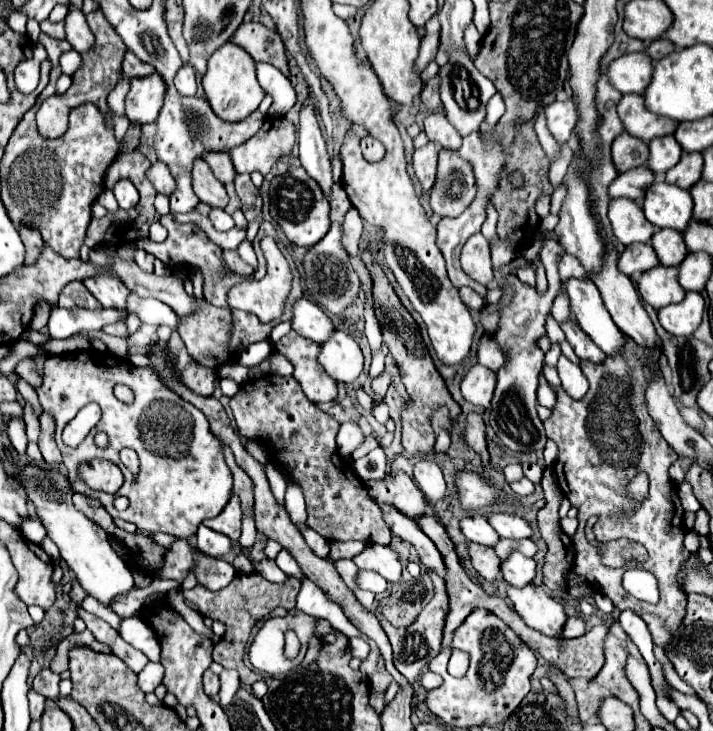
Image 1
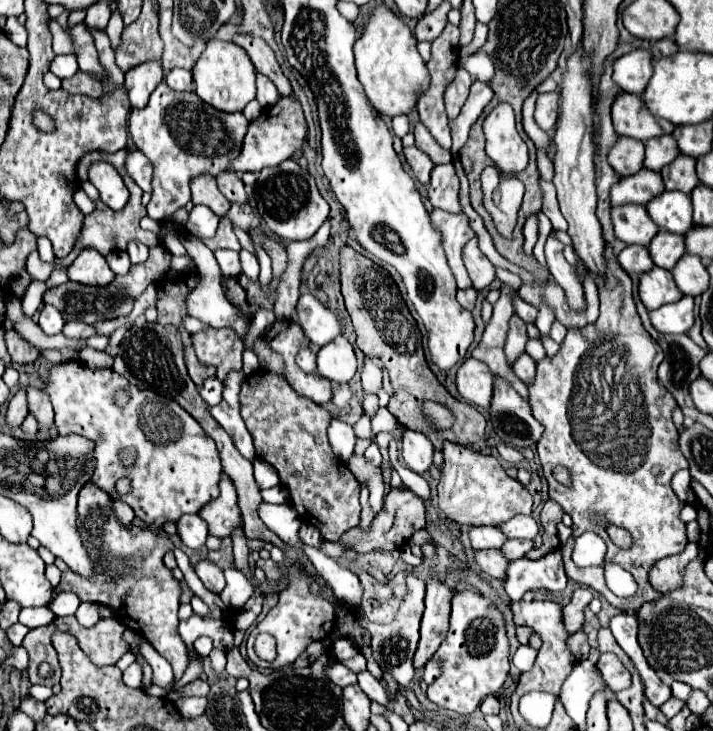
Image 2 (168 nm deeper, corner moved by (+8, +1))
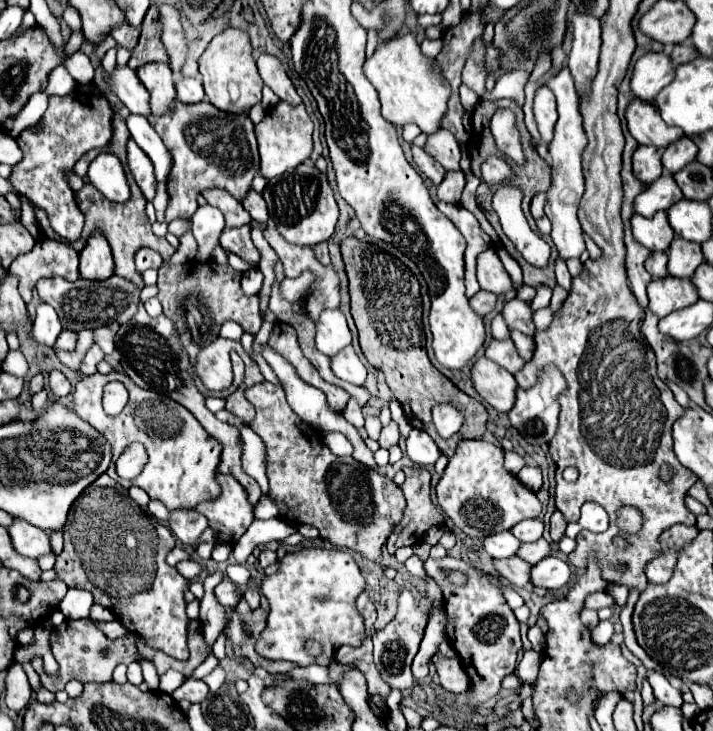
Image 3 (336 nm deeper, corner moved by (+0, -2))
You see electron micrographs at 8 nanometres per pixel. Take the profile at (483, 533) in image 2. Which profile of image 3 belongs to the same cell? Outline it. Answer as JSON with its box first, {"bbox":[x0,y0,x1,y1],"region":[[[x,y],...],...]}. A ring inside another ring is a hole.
{"bbox":[483,532,521,558],"region":[[[499,532],[499,534],[487,536],[483,540],[483,546],[491,558],[511,558],[517,554],[521,540],[517,540],[511,532]]]}

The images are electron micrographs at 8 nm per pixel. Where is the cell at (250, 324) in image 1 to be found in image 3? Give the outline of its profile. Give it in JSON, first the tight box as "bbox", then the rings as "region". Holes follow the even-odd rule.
{"bbox":[220,226,260,261],"region":[[[241,226],[241,228],[225,228],[220,237],[220,245],[225,250],[231,250],[244,260],[254,261],[260,257],[260,254],[255,248],[255,244],[251,242],[249,236],[249,226]]]}

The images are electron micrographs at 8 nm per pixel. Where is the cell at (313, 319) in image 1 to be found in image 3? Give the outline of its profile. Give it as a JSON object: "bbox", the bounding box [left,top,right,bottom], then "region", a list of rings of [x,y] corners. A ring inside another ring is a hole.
{"bbox":[317,310,351,358],"region":[[[323,310],[317,320],[317,350],[333,358],[351,344],[351,330],[341,310]]]}

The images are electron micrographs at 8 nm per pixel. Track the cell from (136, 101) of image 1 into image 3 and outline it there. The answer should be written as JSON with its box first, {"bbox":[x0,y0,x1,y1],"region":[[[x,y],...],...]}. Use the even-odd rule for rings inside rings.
{"bbox":[137,64,175,116],"region":[[[147,64],[137,70],[139,80],[151,94],[151,108],[155,116],[173,112],[175,106],[175,84],[169,64]]]}

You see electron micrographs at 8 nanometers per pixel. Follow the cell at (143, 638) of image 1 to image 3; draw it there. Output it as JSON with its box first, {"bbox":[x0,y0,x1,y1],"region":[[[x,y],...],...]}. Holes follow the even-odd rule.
{"bbox":[159,670,185,694],"region":[[[169,670],[161,676],[161,684],[159,684],[159,690],[165,692],[165,694],[171,694],[173,690],[177,690],[181,684],[185,682],[185,676],[175,672],[175,670]]]}

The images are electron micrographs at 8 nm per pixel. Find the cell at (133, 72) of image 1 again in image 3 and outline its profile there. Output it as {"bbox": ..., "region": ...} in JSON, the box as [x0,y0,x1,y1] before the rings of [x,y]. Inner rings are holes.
{"bbox":[129,6,167,70],"region":[[[151,6],[143,18],[141,38],[139,38],[139,44],[133,48],[129,68],[137,70],[149,62],[167,62],[167,52],[165,52],[165,46],[161,42],[159,12],[155,6]]]}

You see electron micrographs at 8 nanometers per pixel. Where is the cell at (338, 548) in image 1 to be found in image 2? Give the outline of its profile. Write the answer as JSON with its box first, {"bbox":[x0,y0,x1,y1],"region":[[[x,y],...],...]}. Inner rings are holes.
{"bbox":[339,487,425,553],"region":[[[397,487],[391,489],[385,497],[385,507],[383,513],[375,517],[375,525],[371,523],[369,531],[347,531],[339,543],[345,547],[351,547],[357,553],[373,553],[373,551],[393,551],[403,547],[415,531],[425,529],[425,507],[423,499],[417,497],[413,491],[407,487]]]}

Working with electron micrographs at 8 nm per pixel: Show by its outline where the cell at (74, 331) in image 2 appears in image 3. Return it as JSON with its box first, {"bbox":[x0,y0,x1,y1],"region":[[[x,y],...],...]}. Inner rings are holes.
{"bbox":[55,330,77,350],"region":[[[63,330],[63,334],[59,334],[57,342],[55,342],[55,350],[75,350],[75,342],[77,342],[77,334],[71,330]]]}

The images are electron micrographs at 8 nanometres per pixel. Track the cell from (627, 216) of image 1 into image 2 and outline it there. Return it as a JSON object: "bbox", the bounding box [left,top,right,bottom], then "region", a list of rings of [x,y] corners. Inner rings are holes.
{"bbox":[611,203,659,245],"region":[[[627,203],[619,207],[611,207],[611,221],[615,237],[627,245],[649,245],[649,239],[659,231],[651,219],[647,219],[647,211],[643,205]]]}

